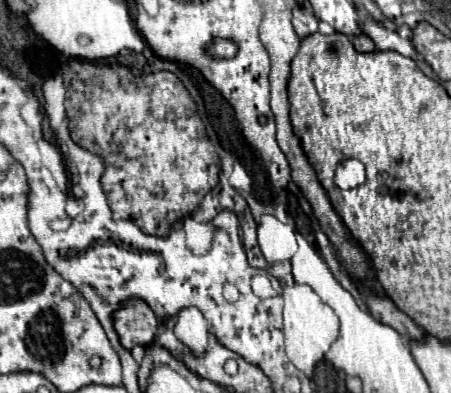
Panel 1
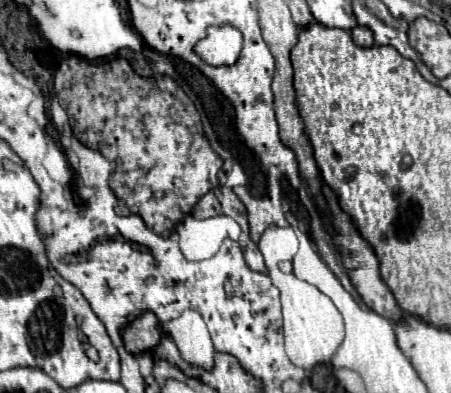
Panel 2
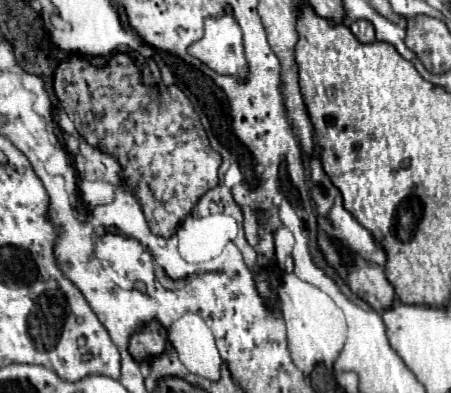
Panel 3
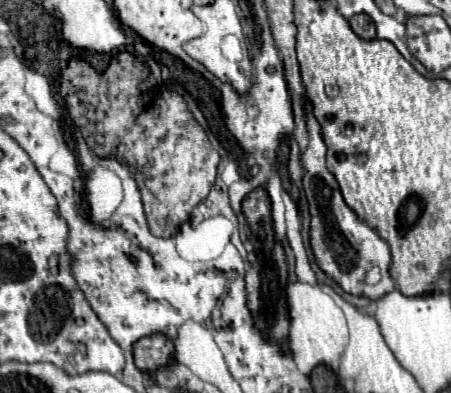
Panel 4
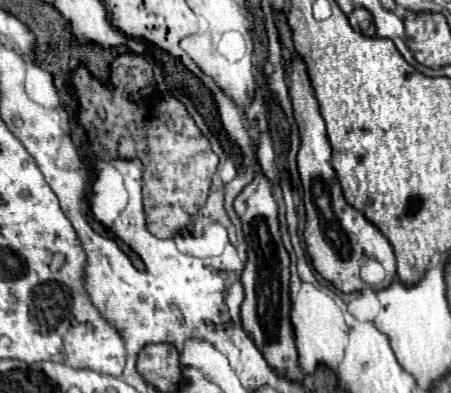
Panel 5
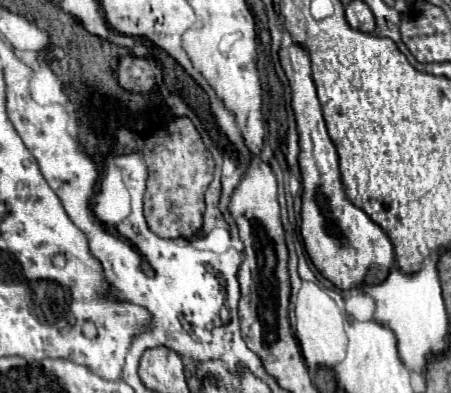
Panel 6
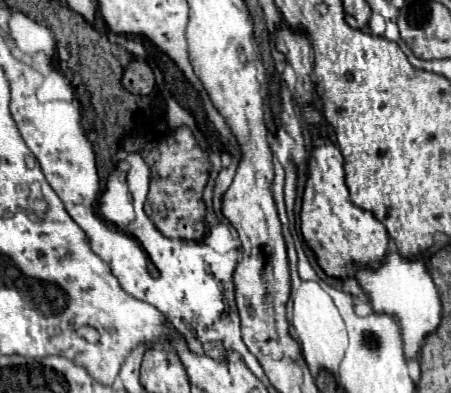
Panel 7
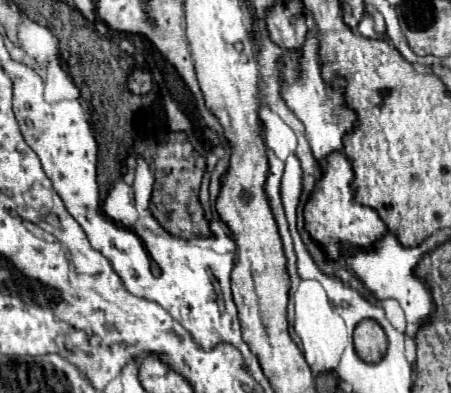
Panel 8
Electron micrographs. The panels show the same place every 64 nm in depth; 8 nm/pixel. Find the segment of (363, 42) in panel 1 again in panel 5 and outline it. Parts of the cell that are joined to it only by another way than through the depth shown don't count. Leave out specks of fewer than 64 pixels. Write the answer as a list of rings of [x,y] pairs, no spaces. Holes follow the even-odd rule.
[[[364,8],[354,10],[354,12],[348,16],[348,20],[350,20],[350,26],[352,26],[356,32],[360,32],[360,34],[364,34],[364,36],[376,36],[374,20],[372,20],[372,16],[370,16],[368,10],[364,10]]]

